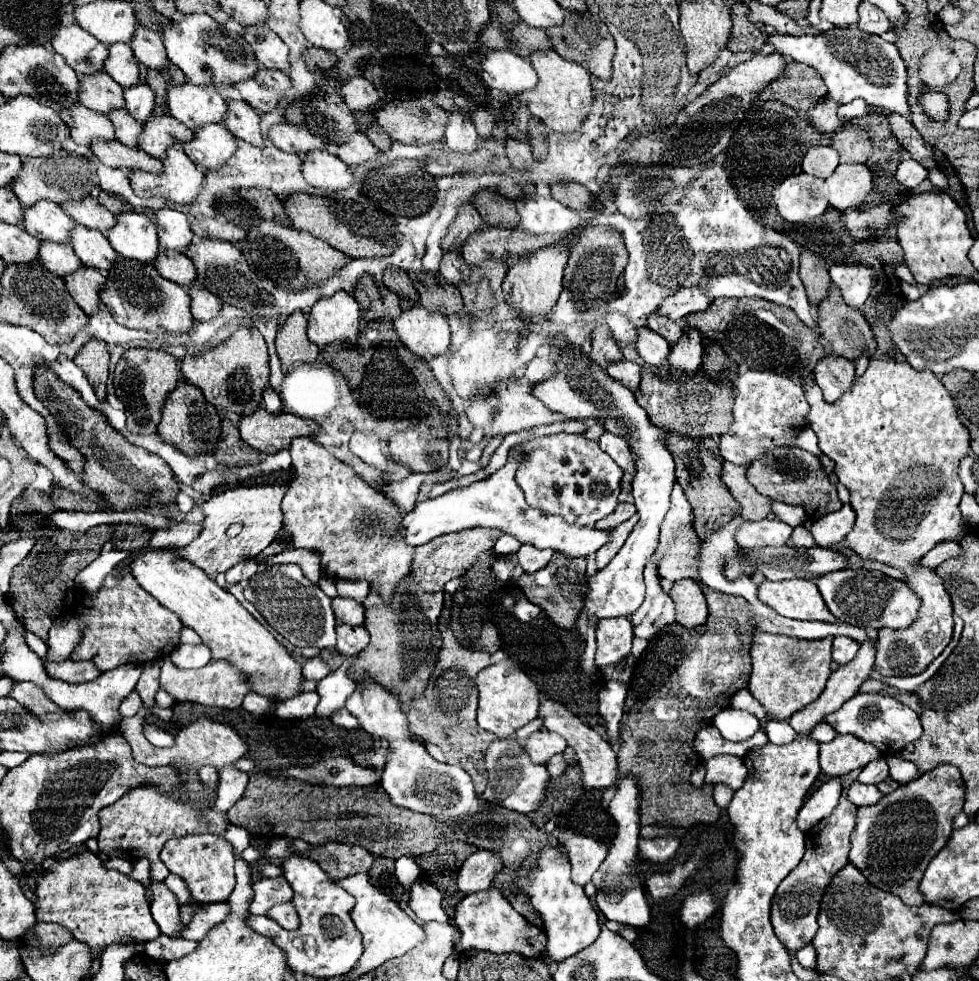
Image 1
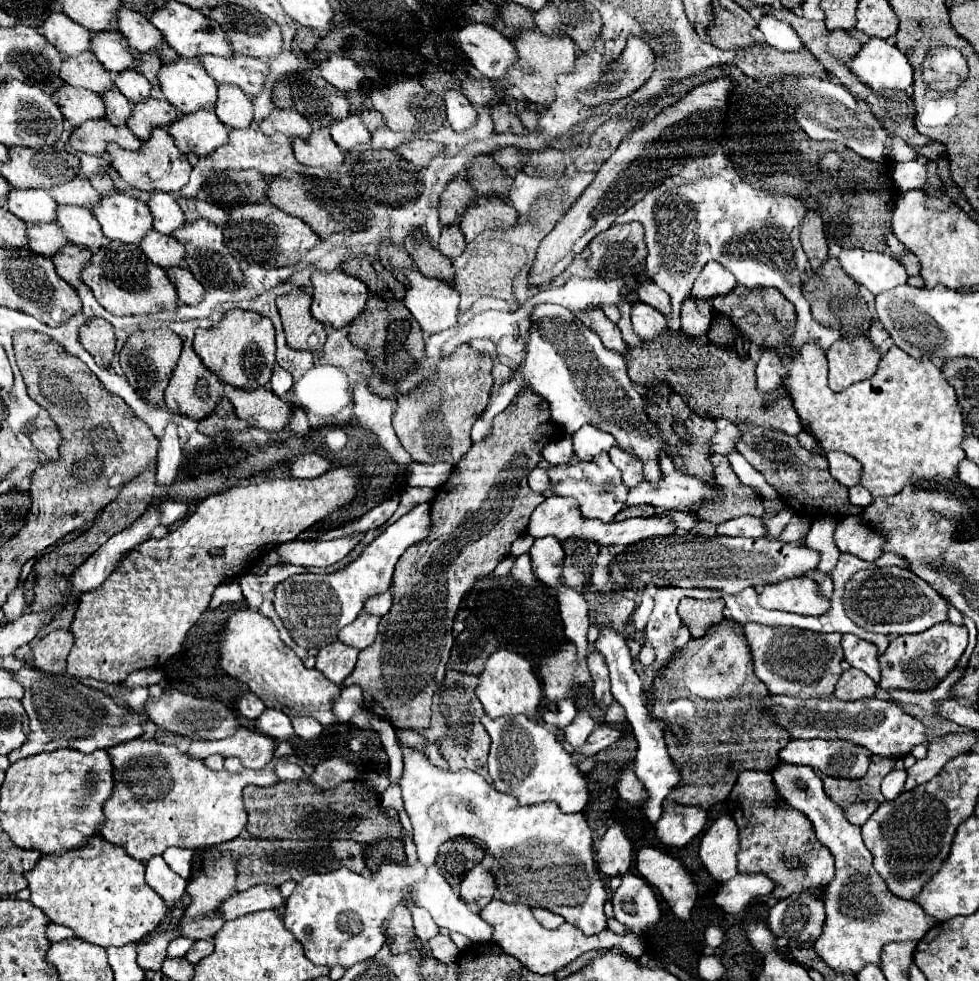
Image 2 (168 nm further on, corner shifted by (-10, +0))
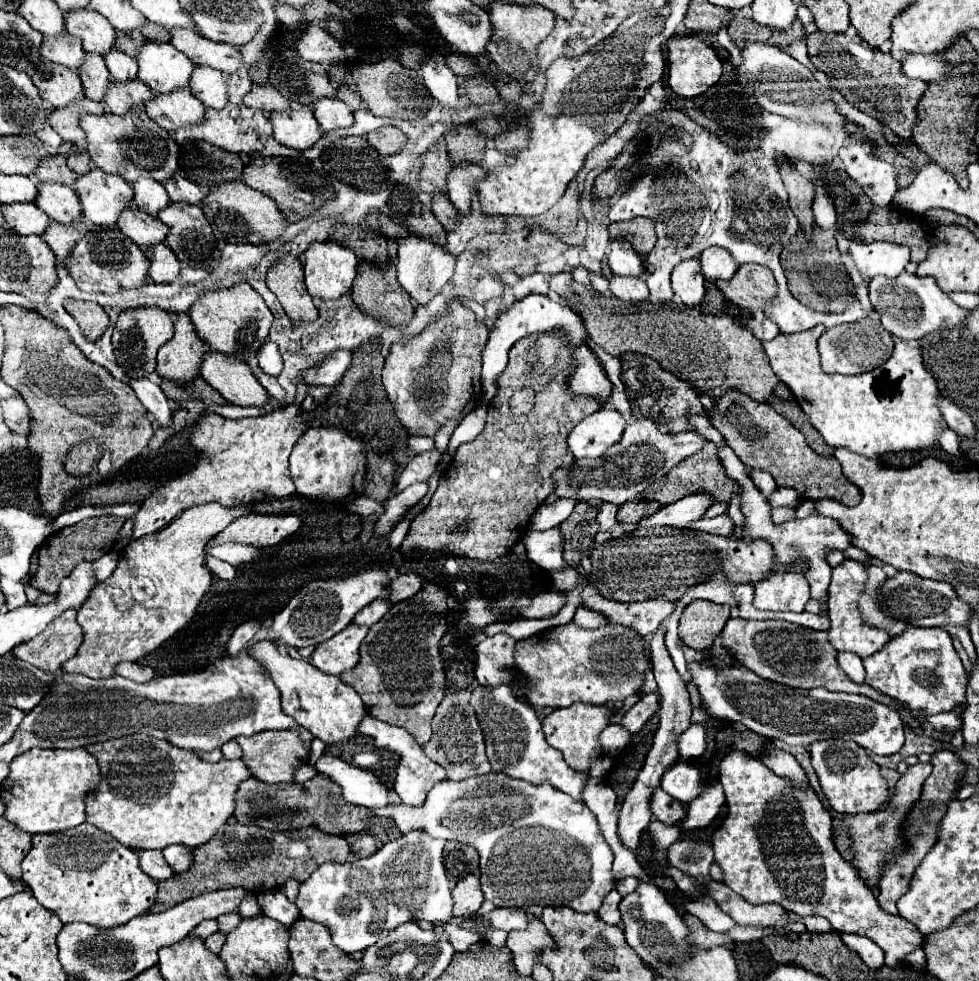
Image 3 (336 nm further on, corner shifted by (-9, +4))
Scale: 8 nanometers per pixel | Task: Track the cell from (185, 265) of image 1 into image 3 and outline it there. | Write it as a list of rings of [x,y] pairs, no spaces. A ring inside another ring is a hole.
[[[136,206],[134,210],[126,210],[126,214],[122,214],[118,226],[140,248],[148,248],[158,242],[164,242],[170,232],[166,224],[162,224],[156,218],[150,218],[150,214],[142,214],[142,210],[138,210]]]

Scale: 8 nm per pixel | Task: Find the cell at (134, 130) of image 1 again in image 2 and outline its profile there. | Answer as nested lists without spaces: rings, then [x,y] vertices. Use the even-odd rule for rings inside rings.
[[[111,86],[111,90],[105,90],[101,98],[107,104],[107,120],[111,124],[125,124],[131,116],[131,102],[115,86]]]

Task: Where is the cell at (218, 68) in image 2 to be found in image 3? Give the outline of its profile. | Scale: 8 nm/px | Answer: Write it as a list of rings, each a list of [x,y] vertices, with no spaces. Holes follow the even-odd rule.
[[[170,30],[172,44],[182,54],[186,54],[194,64],[204,64],[216,68],[224,74],[236,74],[242,64],[242,54],[230,44],[218,44],[192,30]]]

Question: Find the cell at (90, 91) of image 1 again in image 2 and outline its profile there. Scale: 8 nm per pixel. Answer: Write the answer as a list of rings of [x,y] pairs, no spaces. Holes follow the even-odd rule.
[[[91,52],[79,54],[79,58],[63,56],[63,66],[59,74],[67,84],[89,88],[97,94],[113,86],[111,74],[101,66],[101,62],[97,62],[97,58]]]

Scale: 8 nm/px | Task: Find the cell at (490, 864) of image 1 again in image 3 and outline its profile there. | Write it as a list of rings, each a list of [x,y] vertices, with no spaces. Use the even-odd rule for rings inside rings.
[[[468,874],[466,878],[462,878],[454,890],[454,914],[456,916],[472,916],[478,912],[478,908],[484,902],[484,894],[480,888],[480,878],[476,874]]]

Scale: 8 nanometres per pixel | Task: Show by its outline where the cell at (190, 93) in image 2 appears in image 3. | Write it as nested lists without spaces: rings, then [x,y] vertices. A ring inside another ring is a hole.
[[[146,42],[140,48],[136,60],[140,66],[138,78],[160,94],[188,88],[192,72],[196,68],[194,62],[174,46],[158,42]]]

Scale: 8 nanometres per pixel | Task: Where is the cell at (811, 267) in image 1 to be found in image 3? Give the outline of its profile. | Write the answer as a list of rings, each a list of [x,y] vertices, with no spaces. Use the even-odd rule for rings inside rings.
[[[792,170],[782,172],[786,192],[790,196],[790,210],[800,222],[800,230],[804,236],[810,236],[814,230],[814,214],[812,214],[812,204],[814,204],[814,184],[800,176],[794,174]]]

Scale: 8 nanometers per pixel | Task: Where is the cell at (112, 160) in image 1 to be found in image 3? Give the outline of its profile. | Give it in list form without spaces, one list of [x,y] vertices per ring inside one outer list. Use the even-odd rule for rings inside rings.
[[[82,98],[82,102],[72,102],[70,106],[62,110],[52,110],[50,114],[50,126],[62,136],[64,142],[78,144],[84,142],[84,130],[80,126],[80,118],[86,114],[106,114],[104,106],[100,102]]]

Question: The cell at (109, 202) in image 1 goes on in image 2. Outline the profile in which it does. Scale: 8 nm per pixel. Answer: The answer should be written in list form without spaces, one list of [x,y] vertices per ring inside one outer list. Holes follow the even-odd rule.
[[[103,174],[103,176],[97,176],[97,178],[91,178],[91,184],[95,186],[95,190],[99,194],[109,194],[109,192],[115,192],[115,186],[113,186],[113,180]]]

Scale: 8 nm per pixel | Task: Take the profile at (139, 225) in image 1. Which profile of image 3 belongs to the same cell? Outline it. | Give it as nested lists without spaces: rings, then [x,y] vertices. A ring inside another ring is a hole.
[[[98,168],[80,176],[74,184],[74,192],[82,200],[84,218],[106,228],[118,226],[120,214],[132,204],[134,198],[134,190],[128,182],[112,174],[102,174]]]

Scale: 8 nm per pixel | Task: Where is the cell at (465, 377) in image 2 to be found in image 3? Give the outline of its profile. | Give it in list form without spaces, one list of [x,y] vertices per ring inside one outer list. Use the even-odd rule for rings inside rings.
[[[454,302],[452,312],[430,324],[418,338],[392,346],[382,370],[382,384],[396,418],[410,436],[434,438],[448,420],[464,418],[480,404],[482,350],[486,340],[488,328],[476,320],[474,312]]]

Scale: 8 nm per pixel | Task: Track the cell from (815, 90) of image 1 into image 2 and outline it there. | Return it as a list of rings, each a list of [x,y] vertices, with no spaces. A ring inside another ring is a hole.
[[[755,44],[745,48],[743,56],[735,56],[733,64],[737,64],[749,78],[779,78],[785,74],[813,76],[813,72],[823,72],[825,76],[825,68],[819,66],[807,48],[797,52],[779,52],[771,46]]]

